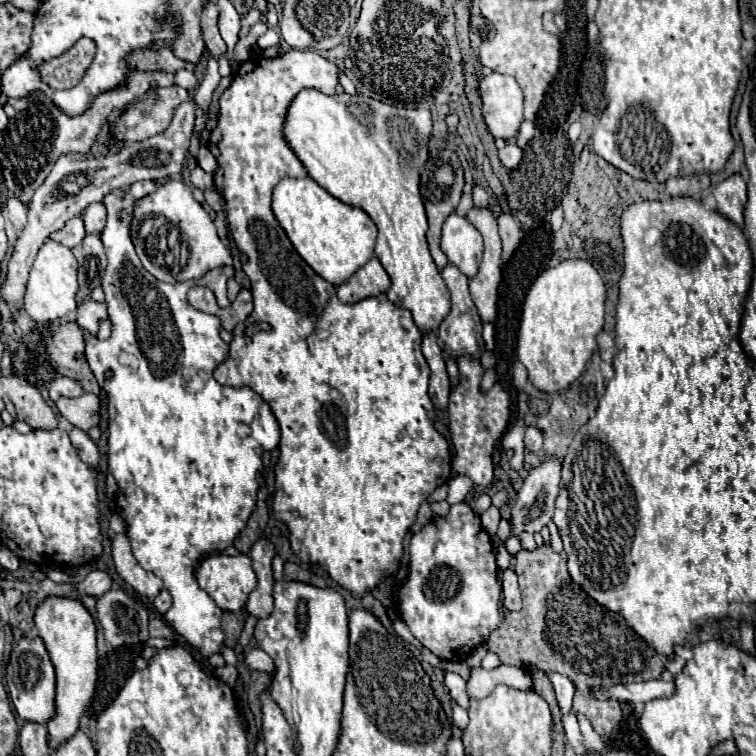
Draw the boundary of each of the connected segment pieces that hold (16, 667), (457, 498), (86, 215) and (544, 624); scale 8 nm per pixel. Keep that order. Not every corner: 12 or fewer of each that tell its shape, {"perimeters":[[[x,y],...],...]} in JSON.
{"perimeters":[[[23,636],[7,666],[23,720],[55,716],[55,668],[39,636]],[[469,476],[449,480],[449,504],[463,502],[473,482]],[[91,204],[83,212],[85,232],[101,234],[105,228],[105,206]],[[549,544],[515,554],[523,608],[491,632],[507,666],[575,684],[607,740],[621,702],[665,660],[573,584]]]}

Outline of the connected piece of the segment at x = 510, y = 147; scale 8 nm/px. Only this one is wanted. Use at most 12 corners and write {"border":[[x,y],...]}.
{"border":[[515,142],[499,150],[501,164],[507,170],[521,162],[521,148]]}

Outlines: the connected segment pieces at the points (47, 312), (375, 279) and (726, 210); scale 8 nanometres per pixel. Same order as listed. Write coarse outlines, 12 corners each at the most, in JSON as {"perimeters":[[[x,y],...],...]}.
{"perimeters":[[[47,240],[29,274],[25,310],[47,324],[75,310],[77,260]],[[371,258],[337,296],[353,304],[387,292],[391,280],[377,258]],[[741,174],[715,186],[717,212],[743,228],[747,186]]]}

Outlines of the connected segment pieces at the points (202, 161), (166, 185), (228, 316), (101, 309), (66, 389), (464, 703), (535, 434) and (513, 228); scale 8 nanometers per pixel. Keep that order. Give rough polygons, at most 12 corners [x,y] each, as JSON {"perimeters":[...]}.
{"perimeters":[[[207,148],[199,150],[199,166],[211,174],[218,168]],[[181,180],[137,202],[131,238],[161,282],[231,264]],[[243,288],[229,308],[219,310],[223,328],[233,330],[253,310],[253,296]],[[95,300],[79,306],[77,324],[97,334],[107,320],[107,306]],[[57,376],[49,386],[51,400],[83,394],[79,380]],[[445,672],[445,686],[451,698],[469,708],[465,680],[455,672]],[[535,426],[525,432],[525,446],[535,454],[543,448],[543,434]],[[509,214],[497,218],[503,262],[511,258],[523,238],[519,224]]]}

